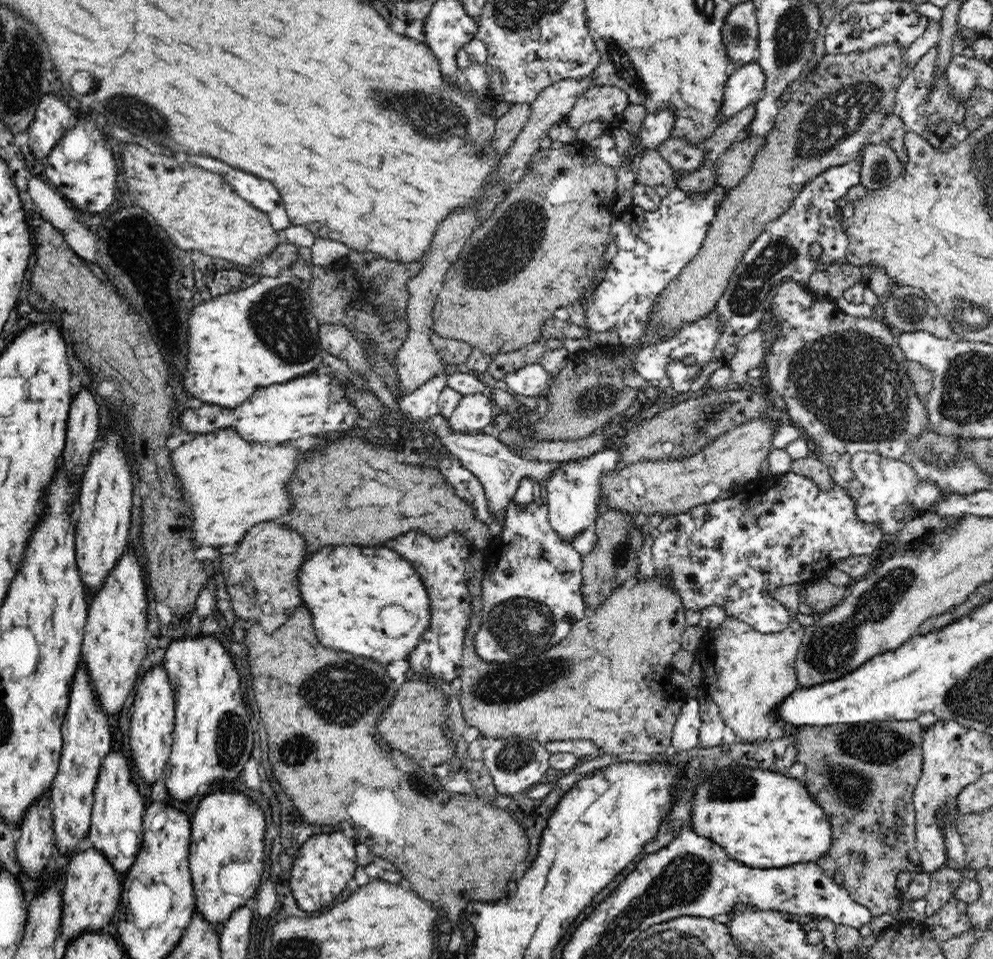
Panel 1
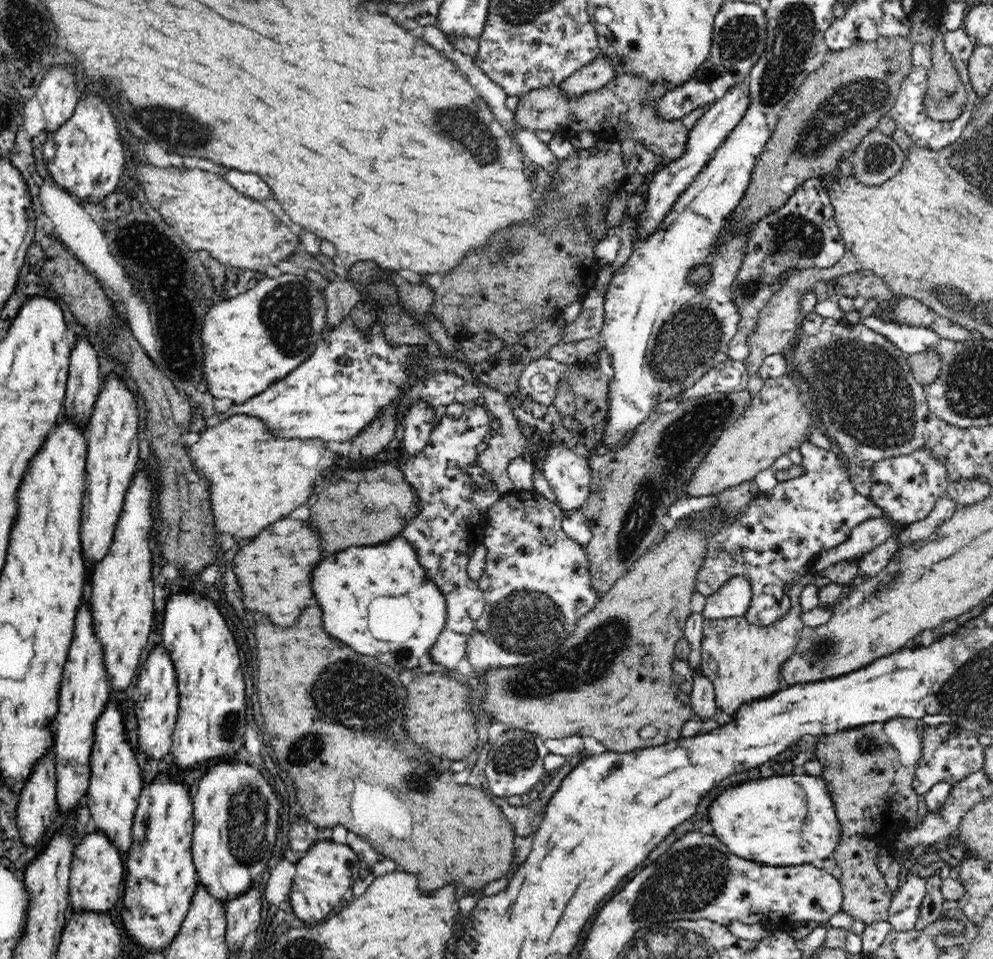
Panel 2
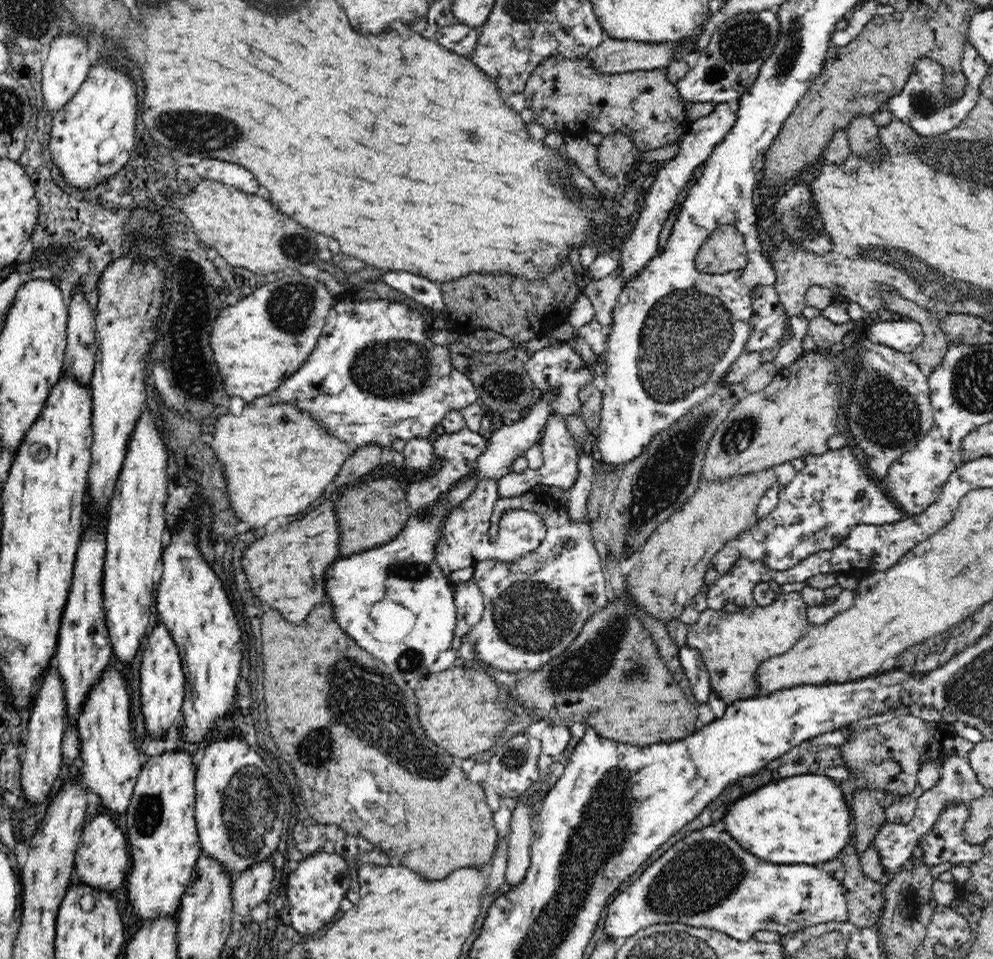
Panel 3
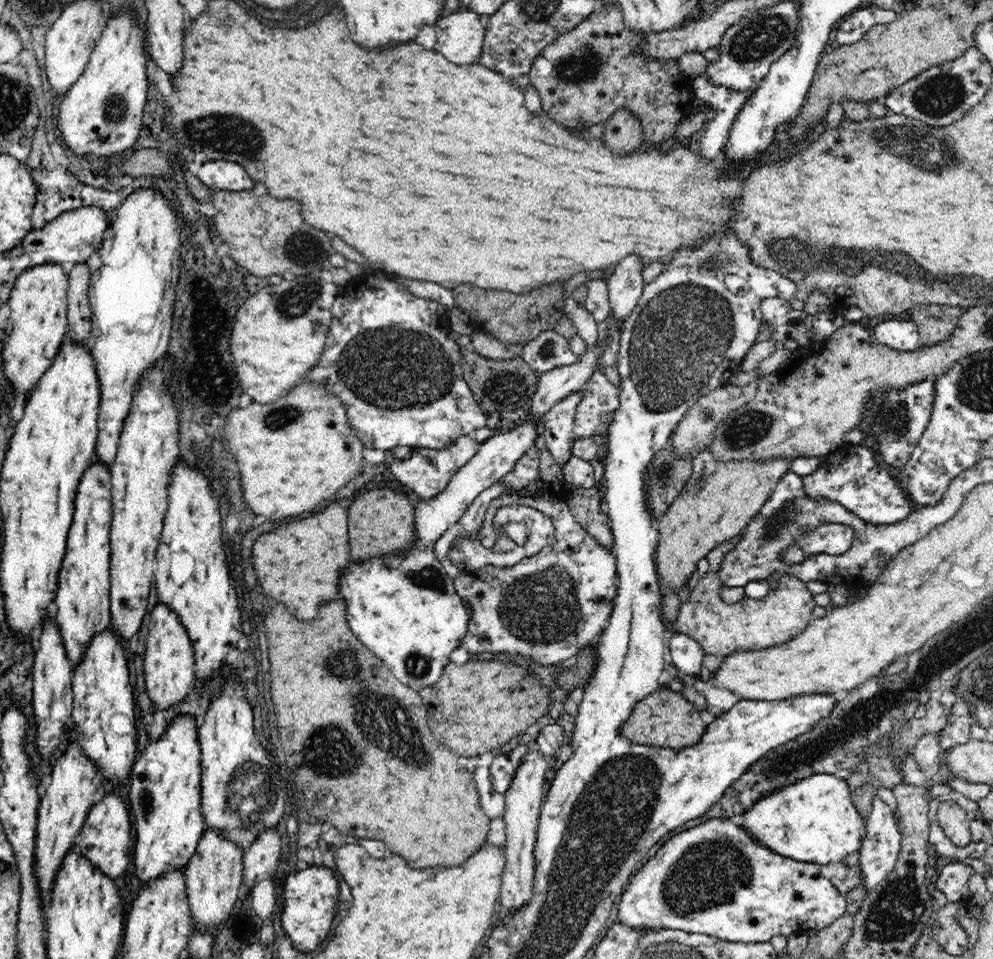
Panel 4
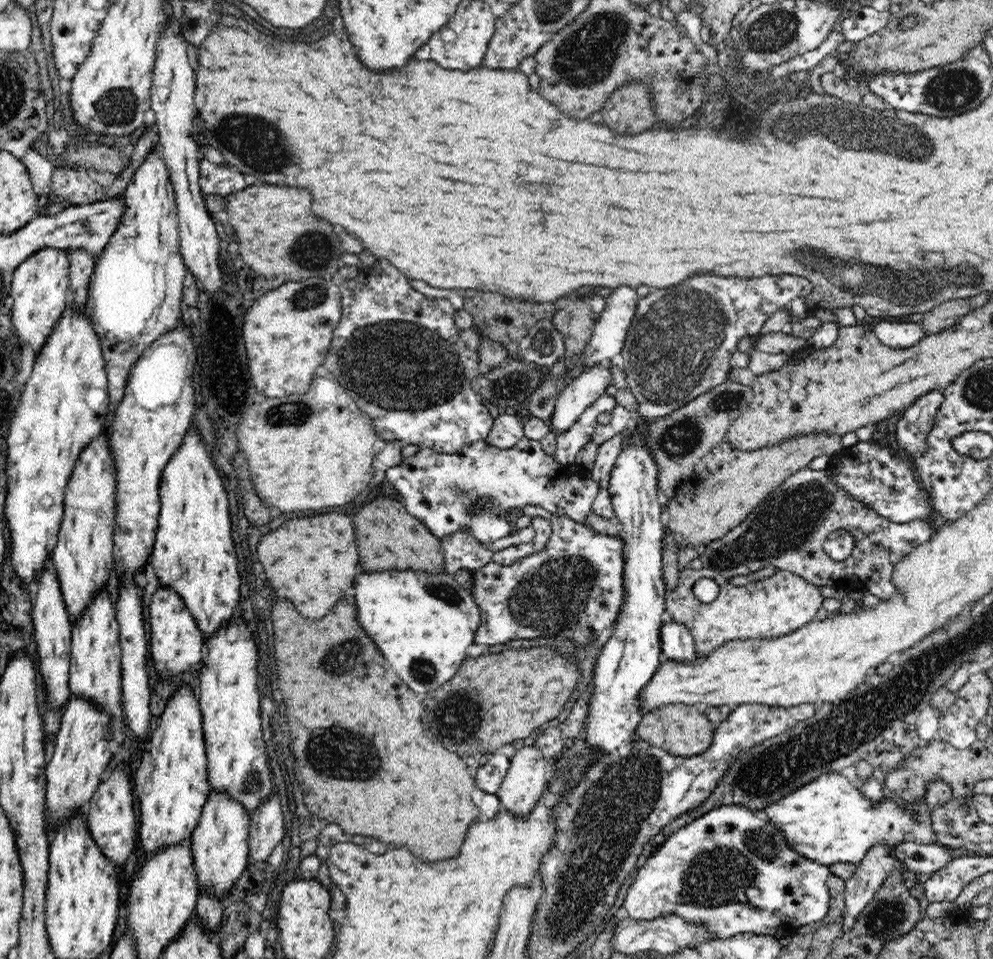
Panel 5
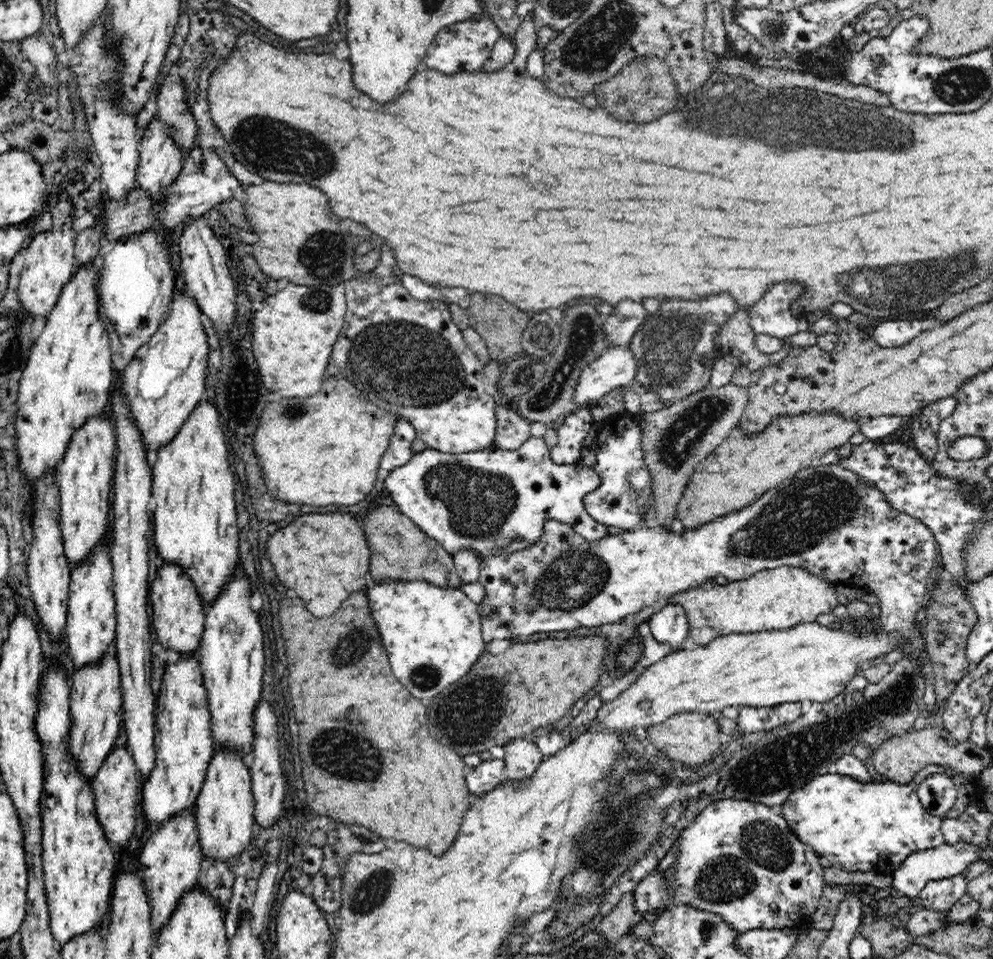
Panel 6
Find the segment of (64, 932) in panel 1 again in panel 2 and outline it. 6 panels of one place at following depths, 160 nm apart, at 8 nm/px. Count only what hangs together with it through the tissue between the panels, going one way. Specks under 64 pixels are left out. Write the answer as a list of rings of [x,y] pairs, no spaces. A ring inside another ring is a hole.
[[[90,831],[80,838],[73,853],[70,874],[70,905],[79,912],[112,912],[112,906],[124,890],[125,860],[116,846],[112,845],[106,834]]]

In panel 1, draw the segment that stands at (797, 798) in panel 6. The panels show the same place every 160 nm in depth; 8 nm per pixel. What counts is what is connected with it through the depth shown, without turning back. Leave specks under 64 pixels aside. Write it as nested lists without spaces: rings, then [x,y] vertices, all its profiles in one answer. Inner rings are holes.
[[[750,768],[750,774],[734,774],[723,769],[708,782],[700,782],[694,800],[692,830],[724,846],[730,858],[750,868],[778,869],[816,862],[830,851],[832,829],[826,813],[822,814],[822,806],[810,798],[800,780],[761,768]],[[728,780],[732,780],[732,788],[724,788]],[[752,782],[754,786],[750,786]]]

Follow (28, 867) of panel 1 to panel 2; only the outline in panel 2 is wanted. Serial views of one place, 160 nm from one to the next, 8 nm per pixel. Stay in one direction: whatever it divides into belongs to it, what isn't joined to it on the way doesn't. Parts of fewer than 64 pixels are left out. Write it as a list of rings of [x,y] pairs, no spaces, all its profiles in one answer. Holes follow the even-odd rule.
[[[53,752],[46,753],[41,761],[37,762],[33,773],[29,774],[28,781],[20,787],[20,801],[17,804],[16,825],[22,837],[22,842],[26,845],[34,846],[40,841],[44,832],[50,828],[54,814],[57,810],[57,790],[56,790],[56,769],[54,769],[55,755]]]

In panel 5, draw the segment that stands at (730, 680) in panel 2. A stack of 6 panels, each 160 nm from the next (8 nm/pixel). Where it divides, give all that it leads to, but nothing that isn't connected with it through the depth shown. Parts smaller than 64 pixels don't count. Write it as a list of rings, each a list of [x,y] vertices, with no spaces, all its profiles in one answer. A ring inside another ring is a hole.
[[[688,566],[679,570],[678,584],[676,589],[666,592],[666,618],[690,629],[696,651],[702,657],[710,655],[728,641],[769,639],[790,634],[814,621],[824,602],[819,586],[810,584],[793,572],[780,569],[776,569],[773,576],[735,586],[718,571],[704,568],[694,570]],[[701,578],[712,578],[720,587],[718,598],[708,604],[698,600],[693,593],[693,584]]]

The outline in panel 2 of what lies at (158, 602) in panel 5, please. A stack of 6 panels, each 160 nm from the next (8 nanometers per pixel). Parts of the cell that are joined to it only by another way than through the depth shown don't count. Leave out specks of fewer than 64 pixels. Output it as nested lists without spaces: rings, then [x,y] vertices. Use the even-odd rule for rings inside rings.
[[[156,645],[146,658],[146,662],[142,664],[137,680],[137,690],[139,696],[135,707],[135,715],[137,720],[139,749],[142,753],[146,754],[146,757],[155,759],[162,758],[165,754],[170,753],[173,730],[179,710],[179,693],[177,690],[174,662],[171,662],[170,653],[166,652],[164,645]]]

